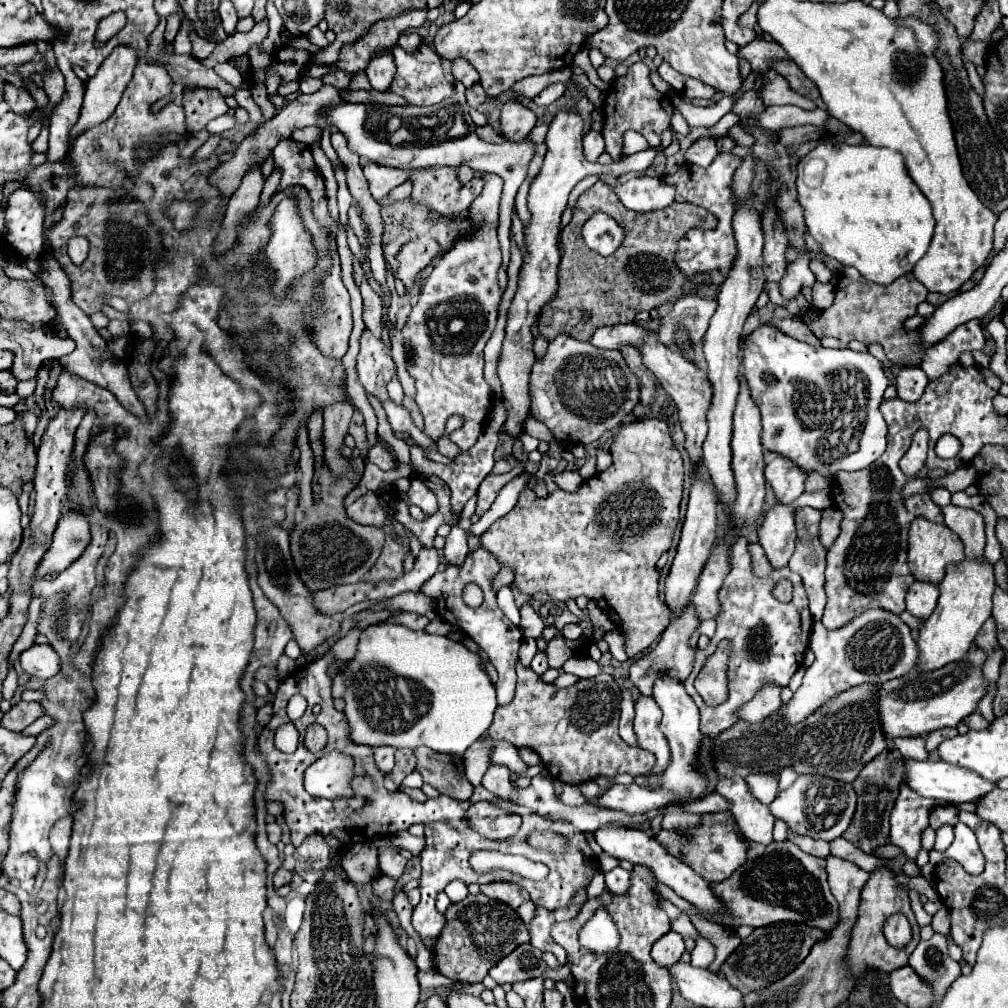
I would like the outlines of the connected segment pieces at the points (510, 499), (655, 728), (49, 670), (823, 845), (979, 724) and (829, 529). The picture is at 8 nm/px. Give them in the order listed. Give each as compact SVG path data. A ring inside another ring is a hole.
M522 472L522 474L518 474L516 478L512 478L506 486L502 486L502 490L498 492L498 496L496 496L494 504L490 506L490 510L486 510L486 514L480 516L478 524L472 524L472 528L470 528L472 534L480 536L480 532L486 530L494 520L498 520L500 516L508 514L508 512L514 508L514 504L516 504L516 500L518 500L518 494L526 488L526 484L528 484L530 478L532 478L532 474Z
M640 694L638 700L634 702L634 710L636 710L634 732L638 736L638 746L656 756L656 766L652 774L660 774L666 770L670 762L668 742L664 734L660 734L660 718L662 718L660 708L656 706L656 700L652 696Z
M34 644L20 654L20 668L36 678L50 678L58 672L60 660L48 644Z
M788 830L790 842L794 842L796 846L800 846L804 852L812 854L812 856L820 856L826 858L830 854L830 846L824 840L816 840L816 838L800 838L800 834L792 834L792 830Z
M972 712L964 722L966 722L972 730L984 730L984 728L988 728L988 720L986 720L982 714L978 714L978 712Z
M830 506L826 510L822 510L822 522L820 522L820 542L830 548L832 542L836 540L838 532L840 532L840 520L842 520L842 512L836 506Z

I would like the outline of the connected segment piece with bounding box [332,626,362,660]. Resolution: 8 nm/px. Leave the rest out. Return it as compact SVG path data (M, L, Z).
M354 626L354 628L344 636L344 638L340 638L340 640L332 646L334 654L338 654L340 660L350 660L350 658L356 654L356 644L358 644L360 632L362 632L362 628Z

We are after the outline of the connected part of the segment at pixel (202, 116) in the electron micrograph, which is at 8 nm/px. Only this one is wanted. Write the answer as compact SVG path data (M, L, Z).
M192 88L184 90L182 106L186 110L186 122L190 132L202 130L212 118L228 112L224 96L214 88Z

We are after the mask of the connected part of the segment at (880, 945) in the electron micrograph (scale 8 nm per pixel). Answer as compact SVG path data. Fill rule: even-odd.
M890 870L872 872L870 880L866 882L866 886L862 890L860 914L858 914L858 922L852 930L852 940L850 940L850 948L848 948L848 964L850 964L850 970L852 970L854 978L858 978L866 968L878 968L878 970L884 970L884 972L894 972L894 970L906 966L912 950L916 948L916 944L918 944L918 924L916 924L914 914L910 910L910 900L908 900L908 894L906 894L904 886L894 880L894 874ZM892 914L904 914L908 918L908 922L912 924L912 940L908 942L906 948L888 946L888 942L882 934L884 922Z

